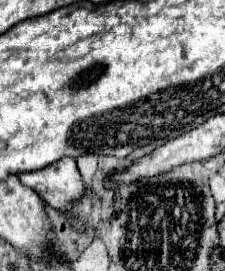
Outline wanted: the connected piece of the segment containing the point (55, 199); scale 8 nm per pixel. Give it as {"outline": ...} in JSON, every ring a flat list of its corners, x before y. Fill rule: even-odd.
{"outline":[[59,159,43,171,29,171,19,175,21,183,31,187,45,203,55,209,65,209,67,203,81,199,83,179,77,171,75,159]]}

